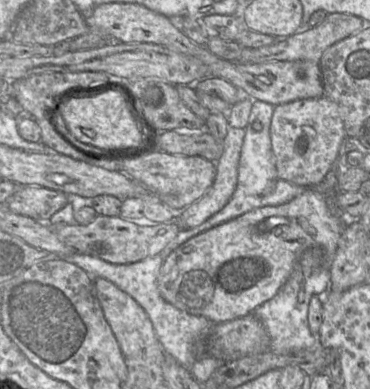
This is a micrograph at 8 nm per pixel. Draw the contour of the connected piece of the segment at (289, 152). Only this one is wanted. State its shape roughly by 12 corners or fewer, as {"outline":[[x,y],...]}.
{"outline":[[323,95],[275,105],[278,176],[314,187],[346,131]]}

